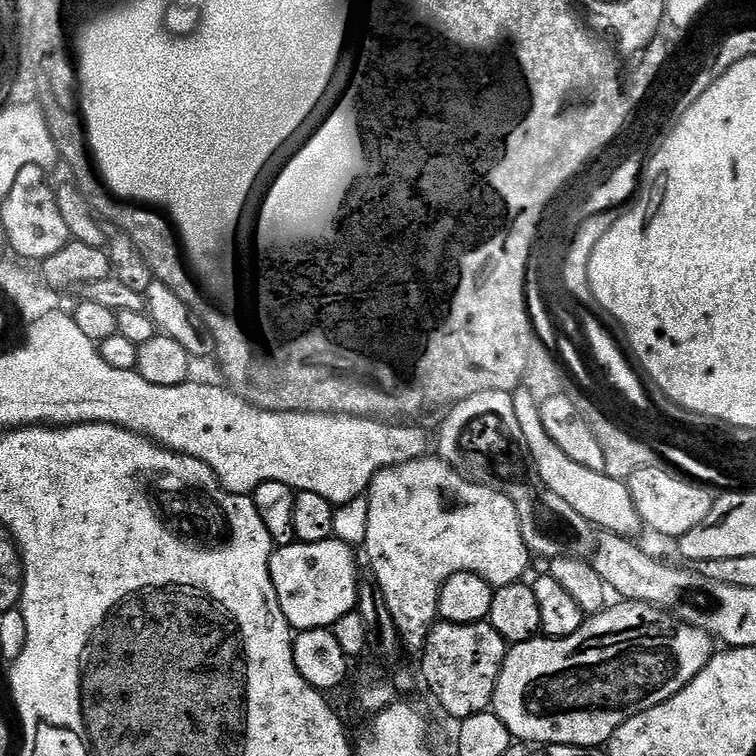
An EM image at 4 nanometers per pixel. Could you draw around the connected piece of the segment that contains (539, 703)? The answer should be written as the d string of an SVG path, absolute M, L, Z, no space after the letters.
M617 602L608 606L595 615L589 615L584 624L576 633L560 639L537 638L527 640L521 644L511 645L505 654L504 665L500 668L496 689L493 692L491 711L494 712L509 730L509 734L517 741L528 746L547 746L549 744L565 744L571 748L600 748L607 745L608 739L630 718L658 706L669 700L674 694L681 692L696 675L708 665L714 655L712 648L713 637L703 628L697 628L691 623L675 624L668 616L663 616L663 611L657 610L653 605L633 602Z

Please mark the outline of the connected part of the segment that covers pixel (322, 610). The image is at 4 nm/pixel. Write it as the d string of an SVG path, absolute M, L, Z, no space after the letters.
M335 538L313 544L295 542L273 551L268 563L270 578L274 582L282 614L286 614L288 625L297 633L310 631L312 628L331 629L338 618L342 618L342 614L350 614L357 607L358 577L356 578L356 556L352 552L355 552L353 545L344 544Z

